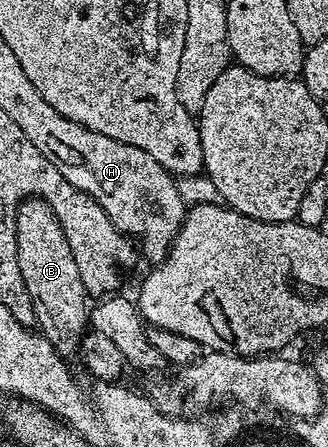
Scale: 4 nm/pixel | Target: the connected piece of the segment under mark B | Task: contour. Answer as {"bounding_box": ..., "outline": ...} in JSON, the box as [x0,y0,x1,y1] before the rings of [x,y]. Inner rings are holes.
{"bounding_box":[16,200,90,358],"outline":[[[26,200],[23,204],[16,207],[16,245],[18,246],[18,270],[22,270],[22,282],[26,282],[26,294],[30,294],[30,302],[32,303],[34,318],[36,319],[35,327],[38,329],[40,335],[50,341],[58,355],[65,358],[75,357],[80,346],[80,340],[90,328],[90,300],[82,286],[82,274],[78,274],[78,265],[74,263],[74,253],[70,250],[70,242],[66,242],[66,234],[62,230],[62,226],[54,213],[41,200]]]}

